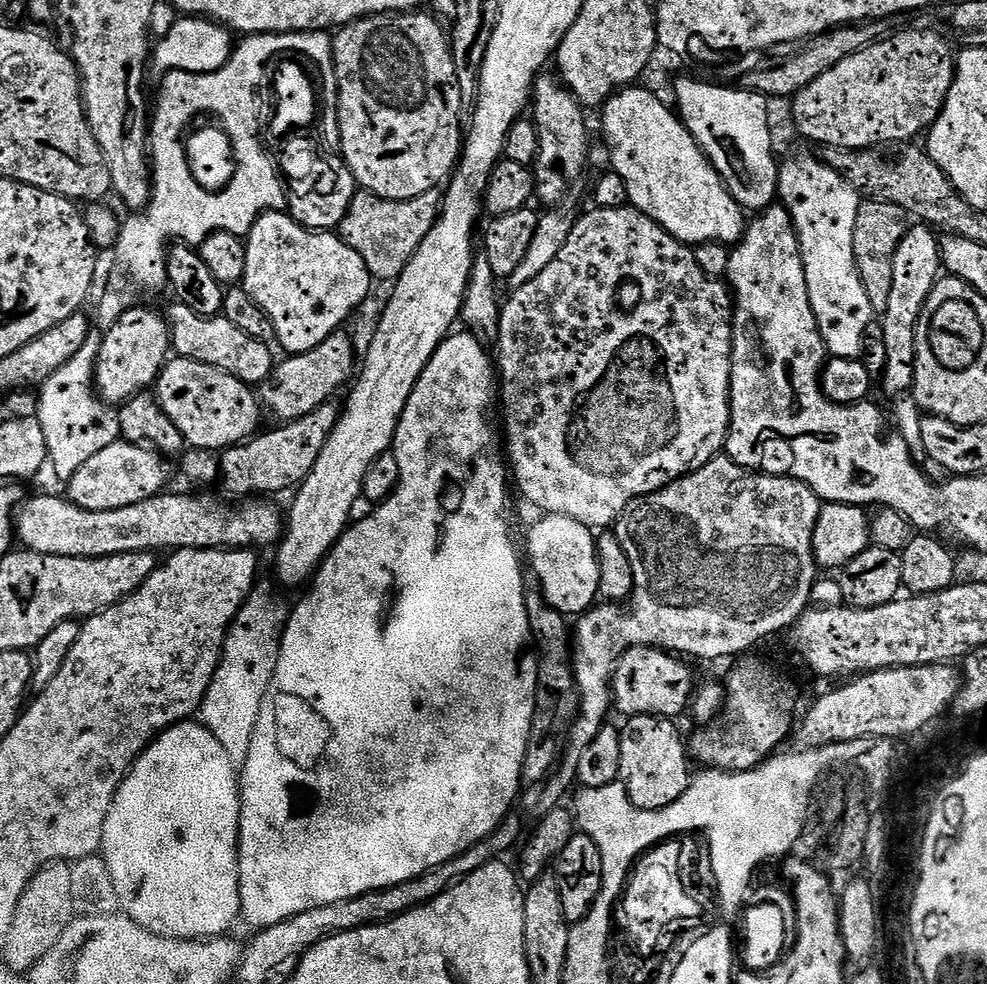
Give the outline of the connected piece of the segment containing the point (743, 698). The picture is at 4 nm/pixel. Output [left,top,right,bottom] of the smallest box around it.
[690,654,796,773]

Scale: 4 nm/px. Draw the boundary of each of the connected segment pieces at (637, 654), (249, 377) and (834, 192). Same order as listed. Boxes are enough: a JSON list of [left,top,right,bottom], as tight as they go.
[[612,646,694,718],[166,303,273,386],[778,155,874,360]]

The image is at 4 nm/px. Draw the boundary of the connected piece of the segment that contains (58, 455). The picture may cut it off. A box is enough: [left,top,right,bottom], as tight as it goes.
[34,329,121,482]

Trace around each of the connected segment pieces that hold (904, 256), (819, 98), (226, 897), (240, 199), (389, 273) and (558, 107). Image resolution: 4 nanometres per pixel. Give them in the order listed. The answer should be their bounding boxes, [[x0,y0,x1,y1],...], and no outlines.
[[880,226,942,398],[791,28,956,148],[100,718,240,940],[94,130,288,329],[338,190,441,282],[530,74,588,206]]

